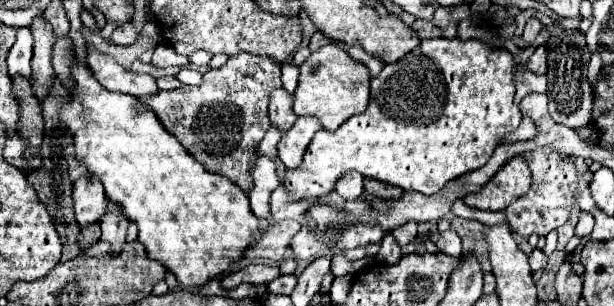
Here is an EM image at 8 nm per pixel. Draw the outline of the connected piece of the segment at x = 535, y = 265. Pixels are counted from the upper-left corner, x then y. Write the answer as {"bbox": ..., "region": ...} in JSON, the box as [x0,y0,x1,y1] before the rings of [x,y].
{"bbox":[528,249,548,271],"region":[[[534,249],[528,261],[530,261],[530,269],[532,271],[540,271],[540,269],[544,269],[548,265],[548,257],[540,249]]]}

